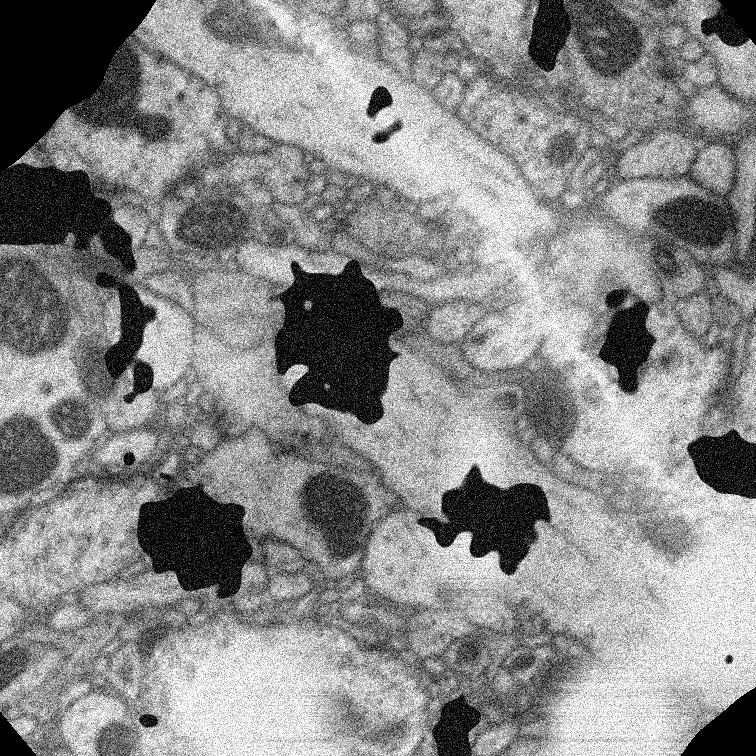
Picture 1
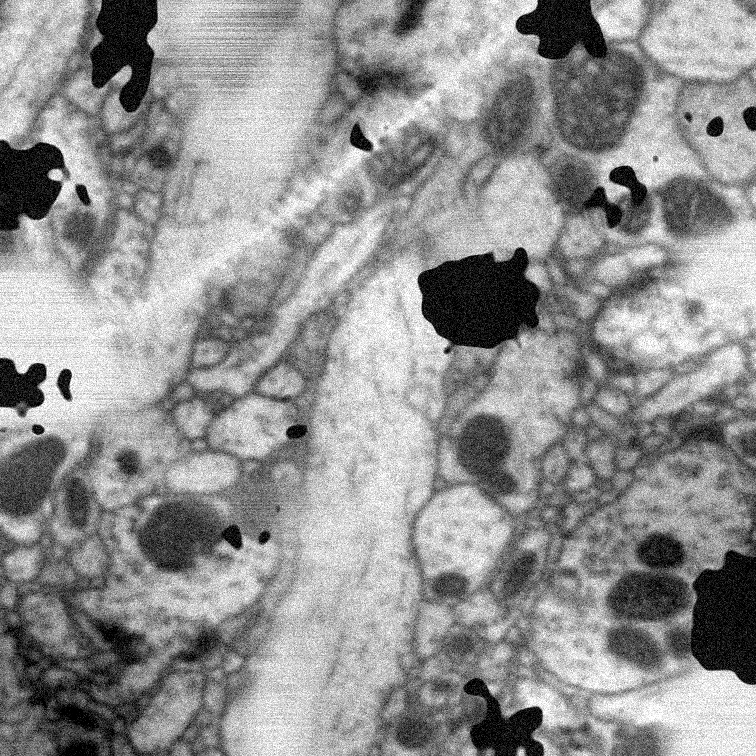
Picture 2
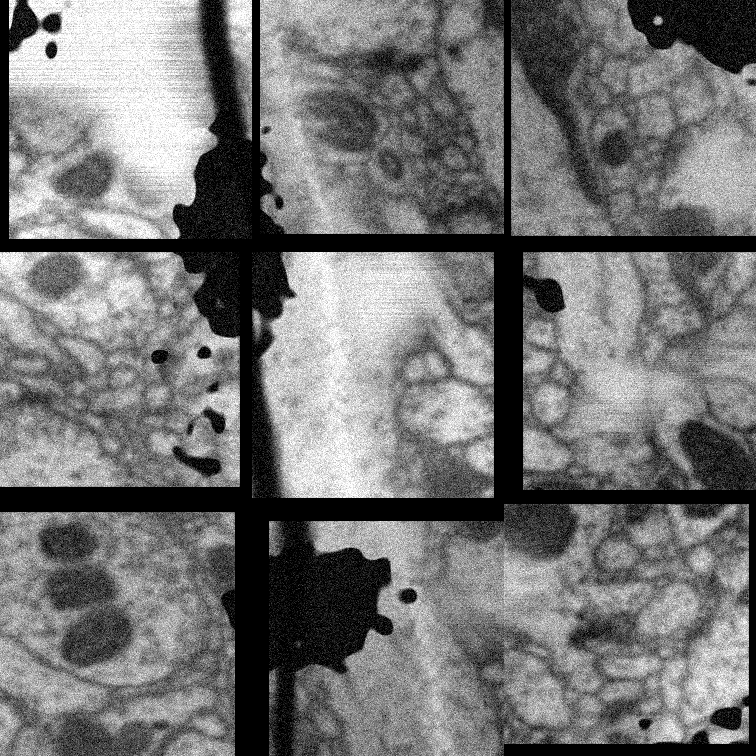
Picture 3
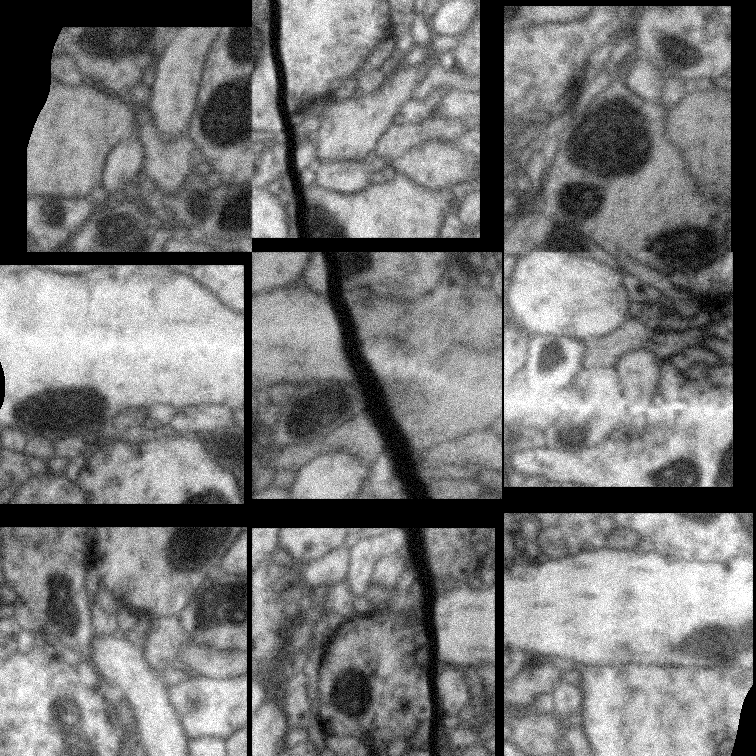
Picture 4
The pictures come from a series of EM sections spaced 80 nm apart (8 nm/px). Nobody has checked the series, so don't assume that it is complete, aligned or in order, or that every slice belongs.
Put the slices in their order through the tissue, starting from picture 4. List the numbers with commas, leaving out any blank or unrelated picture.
4, 1, 2, 3

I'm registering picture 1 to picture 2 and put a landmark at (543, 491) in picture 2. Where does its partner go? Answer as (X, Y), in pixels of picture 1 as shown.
(315, 578)

